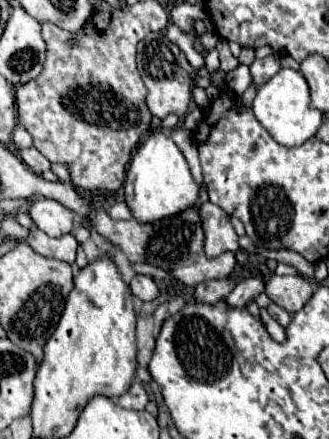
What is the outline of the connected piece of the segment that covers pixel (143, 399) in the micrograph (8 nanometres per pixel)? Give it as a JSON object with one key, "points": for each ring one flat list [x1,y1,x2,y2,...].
{"points":[[133,381,133,385,129,387,129,391,121,397,117,397,117,403,125,409,135,409,135,411,143,411,145,405,149,403,147,391,139,381]]}

